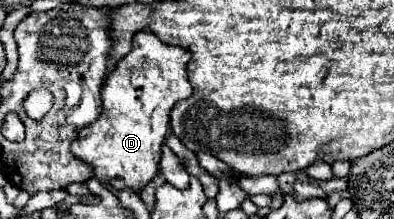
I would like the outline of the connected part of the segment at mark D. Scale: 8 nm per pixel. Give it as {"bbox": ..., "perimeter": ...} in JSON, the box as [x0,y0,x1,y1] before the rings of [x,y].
{"bbox":[71,31,191,193],"perimeter":[[[139,31],[133,37],[133,49],[129,51],[129,55],[125,55],[125,59],[117,63],[115,71],[111,71],[105,79],[101,89],[103,111],[95,123],[79,131],[79,137],[71,145],[71,153],[83,163],[87,163],[93,169],[93,177],[99,179],[103,185],[109,185],[111,191],[131,189],[139,193],[159,173],[161,145],[169,131],[169,113],[179,99],[191,95],[191,85],[185,75],[189,57],[189,51],[161,43],[151,31]]]}

